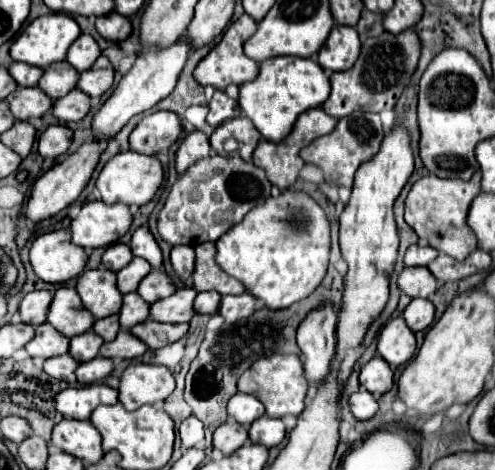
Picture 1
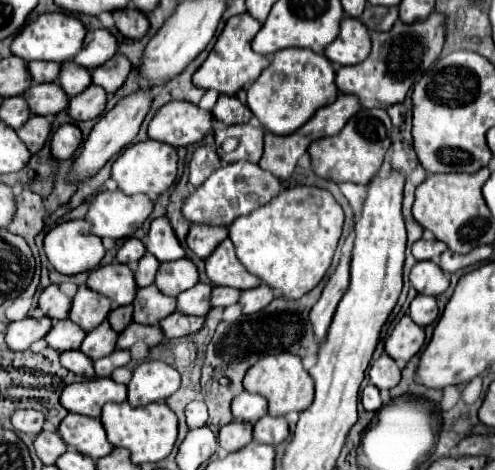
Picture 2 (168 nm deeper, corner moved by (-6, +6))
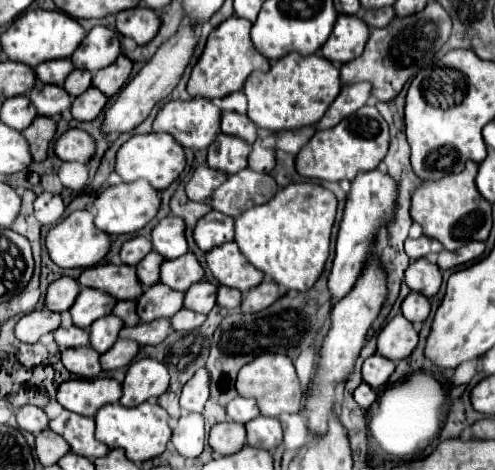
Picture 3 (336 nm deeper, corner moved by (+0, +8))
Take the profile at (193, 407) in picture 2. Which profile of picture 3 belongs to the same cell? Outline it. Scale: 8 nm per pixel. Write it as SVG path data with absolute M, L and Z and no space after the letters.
M200 368L194 378L186 382L180 396L180 406L184 412L202 412L210 396L210 374L206 368Z

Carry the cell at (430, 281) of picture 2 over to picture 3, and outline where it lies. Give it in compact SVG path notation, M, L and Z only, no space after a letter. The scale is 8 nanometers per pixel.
M426 258L412 260L408 270L406 270L404 282L408 284L408 288L412 292L418 292L418 294L424 294L424 296L430 298L440 290L442 272L440 272L440 268L436 264L432 264Z

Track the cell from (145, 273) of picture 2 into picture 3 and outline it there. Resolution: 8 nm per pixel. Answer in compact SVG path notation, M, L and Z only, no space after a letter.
M150 252L138 266L136 266L136 272L138 272L138 278L140 282L144 284L144 288L150 288L154 286L158 280L160 280L160 264L164 262L162 256L158 256L158 252Z

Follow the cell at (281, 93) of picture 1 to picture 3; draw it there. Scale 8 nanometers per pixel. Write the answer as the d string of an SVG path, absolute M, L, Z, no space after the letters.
M296 52L272 62L268 72L252 72L244 84L248 96L248 118L272 132L296 130L316 124L340 92L340 72L324 56L296 56Z

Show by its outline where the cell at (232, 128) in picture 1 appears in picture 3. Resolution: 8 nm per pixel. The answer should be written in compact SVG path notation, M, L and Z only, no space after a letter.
M220 134L208 148L208 166L224 174L234 174L248 166L248 154L250 146L244 140Z

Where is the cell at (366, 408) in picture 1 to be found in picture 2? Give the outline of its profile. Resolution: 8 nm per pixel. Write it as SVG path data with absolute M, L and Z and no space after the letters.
M368 384L362 392L362 406L364 410L374 410L378 412L382 408L382 398L380 398L380 390L374 386L374 384Z

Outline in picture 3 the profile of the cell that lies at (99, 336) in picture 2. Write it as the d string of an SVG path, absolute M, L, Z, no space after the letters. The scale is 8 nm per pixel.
M114 314L96 320L90 326L90 346L94 346L100 354L104 354L118 340L118 332L122 330L122 326L124 322Z

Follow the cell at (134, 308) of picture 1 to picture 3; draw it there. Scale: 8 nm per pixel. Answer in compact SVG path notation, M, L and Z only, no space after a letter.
M158 282L150 286L142 294L142 298L138 298L138 316L142 322L172 318L182 306L184 306L184 292L170 290L166 284Z

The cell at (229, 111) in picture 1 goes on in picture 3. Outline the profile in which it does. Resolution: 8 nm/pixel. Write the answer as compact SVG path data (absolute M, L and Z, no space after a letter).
M222 112L222 132L228 136L242 138L250 146L256 142L256 126L248 116L234 114L234 112Z

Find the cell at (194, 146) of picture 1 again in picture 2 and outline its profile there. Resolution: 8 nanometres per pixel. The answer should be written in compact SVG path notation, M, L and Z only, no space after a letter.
M204 144L198 146L190 160L190 184L200 186L208 178L208 174L212 174L212 170L216 170L220 166L222 166L222 162L210 146L204 146Z

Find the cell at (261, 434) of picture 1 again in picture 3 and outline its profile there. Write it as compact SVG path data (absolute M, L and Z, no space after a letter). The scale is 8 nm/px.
M256 416L246 424L248 432L248 446L262 448L262 450L274 450L278 444L282 444L282 426L276 418Z

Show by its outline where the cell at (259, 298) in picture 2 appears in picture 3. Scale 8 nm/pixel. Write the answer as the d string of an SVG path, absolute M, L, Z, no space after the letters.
M264 280L262 284L258 284L256 288L252 288L250 292L246 292L244 302L242 302L242 312L244 314L254 314L260 312L264 308L268 308L270 304L274 304L280 298L280 288L274 280Z

